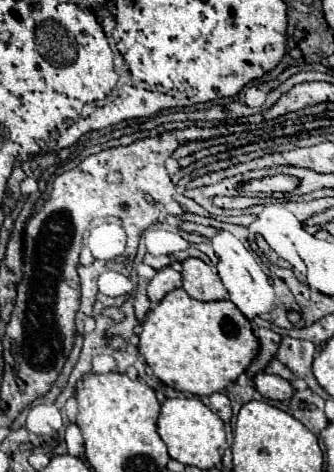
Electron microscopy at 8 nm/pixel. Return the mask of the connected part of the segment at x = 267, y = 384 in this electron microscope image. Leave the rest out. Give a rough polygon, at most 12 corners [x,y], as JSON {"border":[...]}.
{"border":[[258,372],[256,390],[268,400],[290,400],[292,384],[276,374]]}

